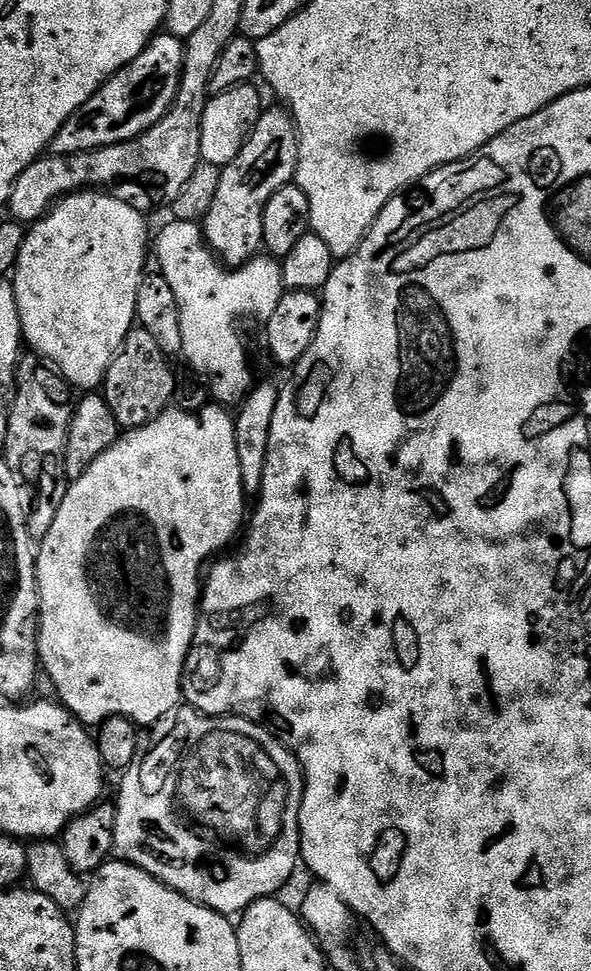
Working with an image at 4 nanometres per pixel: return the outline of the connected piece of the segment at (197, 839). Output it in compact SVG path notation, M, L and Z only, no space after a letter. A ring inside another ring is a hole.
M177 706L168 716L163 716L149 732L152 733L139 741L136 757L122 776L124 781L120 784L113 853L124 863L148 872L166 887L182 893L187 900L215 912L222 912L229 918L243 913L255 900L266 900L280 894L287 886L288 879L295 874L296 864L298 868L301 863L300 807L304 797L304 774L300 771L300 761L292 749L281 744L273 733L253 720L244 720L241 716L206 716L191 706Z

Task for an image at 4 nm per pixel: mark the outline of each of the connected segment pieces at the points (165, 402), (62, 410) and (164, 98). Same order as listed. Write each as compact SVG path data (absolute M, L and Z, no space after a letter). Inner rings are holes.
M136 326L126 334L122 346L118 346L106 370L102 385L106 406L110 406L121 429L146 426L173 403L178 382L176 378L172 378L172 370L168 364L169 357L164 355L158 342L154 342L154 338L144 328Z
M35 354L19 357L2 456L8 465L18 470L27 483L29 480L36 487L36 501L33 504L31 501L30 511L27 513L28 533L36 542L44 540L46 534L50 534L50 526L54 526L54 518L58 518L58 506L62 506L62 498L66 498L68 493L70 481L66 475L64 452L68 449L66 438L73 407L74 389L55 368Z
M157 34L134 62L118 70L58 130L51 151L57 156L98 150L135 140L157 124L170 110L178 94L184 65L184 41L177 36Z

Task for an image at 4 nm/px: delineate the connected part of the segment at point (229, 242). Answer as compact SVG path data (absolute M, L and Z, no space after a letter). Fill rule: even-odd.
M283 107L261 111L248 141L230 163L220 168L218 194L202 221L204 240L221 264L238 268L261 251L262 210L282 186L293 183L298 166L296 123Z

